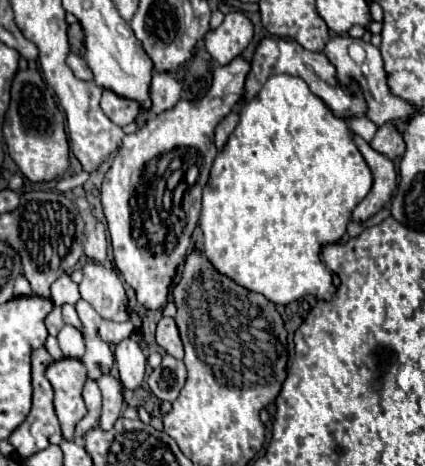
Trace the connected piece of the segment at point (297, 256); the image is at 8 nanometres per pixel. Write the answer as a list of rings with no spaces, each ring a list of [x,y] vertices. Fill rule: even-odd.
[[[273,75],[251,101],[239,111],[239,123],[225,149],[217,155],[209,183],[203,189],[201,229],[205,255],[233,281],[249,291],[263,293],[275,305],[287,305],[305,295],[333,295],[331,271],[321,263],[321,249],[341,241],[351,221],[353,207],[369,193],[371,171],[359,153],[347,119],[337,117],[329,107],[293,75]]]

